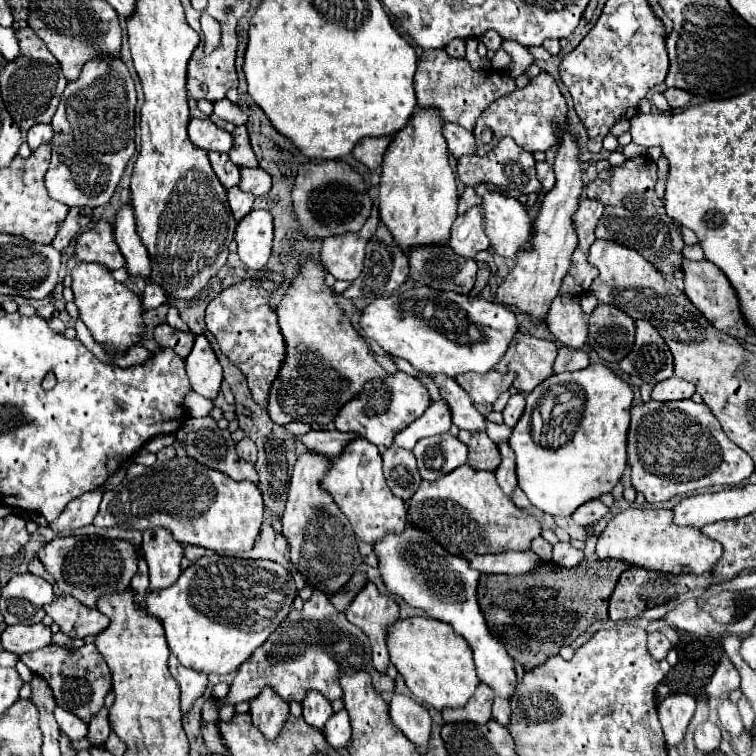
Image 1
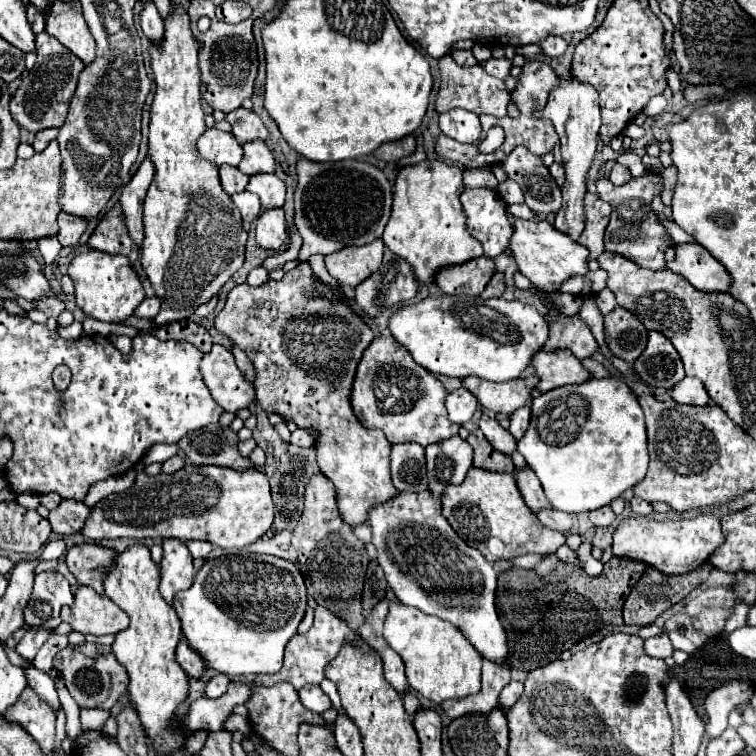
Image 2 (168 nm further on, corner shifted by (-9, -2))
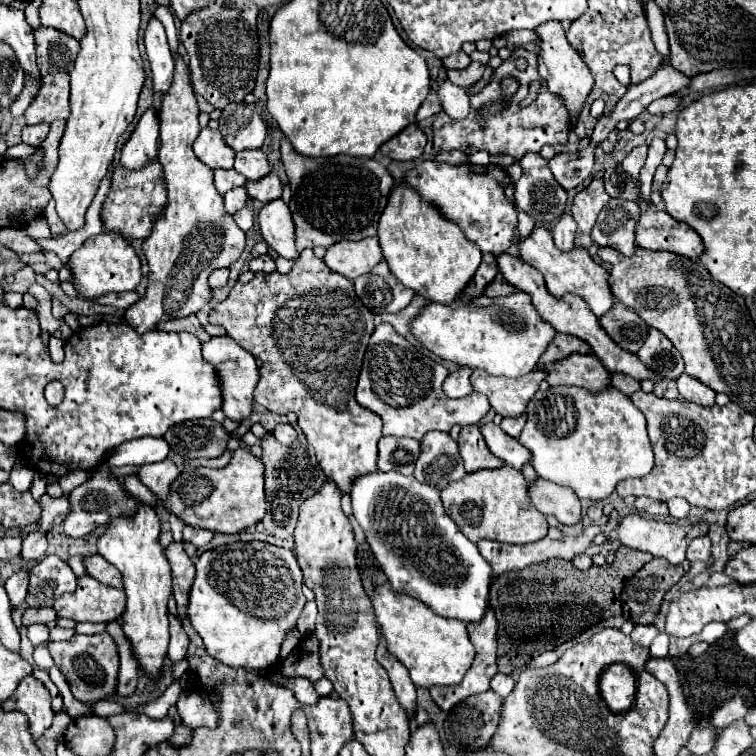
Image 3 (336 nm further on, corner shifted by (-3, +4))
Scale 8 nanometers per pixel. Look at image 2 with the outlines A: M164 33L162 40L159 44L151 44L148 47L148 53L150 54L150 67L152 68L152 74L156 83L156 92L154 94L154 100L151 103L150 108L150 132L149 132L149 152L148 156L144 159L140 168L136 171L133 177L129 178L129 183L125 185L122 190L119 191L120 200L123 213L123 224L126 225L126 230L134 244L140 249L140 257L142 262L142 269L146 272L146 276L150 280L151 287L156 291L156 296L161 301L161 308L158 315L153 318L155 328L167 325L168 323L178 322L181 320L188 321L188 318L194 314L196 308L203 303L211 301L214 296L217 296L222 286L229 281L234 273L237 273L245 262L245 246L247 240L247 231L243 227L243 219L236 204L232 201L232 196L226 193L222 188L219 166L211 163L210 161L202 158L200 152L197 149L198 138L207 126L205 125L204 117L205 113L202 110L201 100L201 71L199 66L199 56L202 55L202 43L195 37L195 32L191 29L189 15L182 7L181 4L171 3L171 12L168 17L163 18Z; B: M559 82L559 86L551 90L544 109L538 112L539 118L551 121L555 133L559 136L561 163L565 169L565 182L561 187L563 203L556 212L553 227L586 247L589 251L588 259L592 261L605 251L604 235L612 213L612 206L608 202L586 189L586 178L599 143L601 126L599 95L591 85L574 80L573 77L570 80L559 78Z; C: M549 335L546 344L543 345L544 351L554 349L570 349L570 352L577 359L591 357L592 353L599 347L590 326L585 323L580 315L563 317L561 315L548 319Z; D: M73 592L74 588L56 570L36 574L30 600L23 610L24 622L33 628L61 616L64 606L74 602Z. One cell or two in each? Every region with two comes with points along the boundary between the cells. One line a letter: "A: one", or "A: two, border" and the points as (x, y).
A: two, border (148, 155), (148, 160), (153, 165), (153, 176), (142, 204), (141, 248)
B: two, border (587, 191), (584, 197), (585, 226), (577, 242)
C: one
D: one

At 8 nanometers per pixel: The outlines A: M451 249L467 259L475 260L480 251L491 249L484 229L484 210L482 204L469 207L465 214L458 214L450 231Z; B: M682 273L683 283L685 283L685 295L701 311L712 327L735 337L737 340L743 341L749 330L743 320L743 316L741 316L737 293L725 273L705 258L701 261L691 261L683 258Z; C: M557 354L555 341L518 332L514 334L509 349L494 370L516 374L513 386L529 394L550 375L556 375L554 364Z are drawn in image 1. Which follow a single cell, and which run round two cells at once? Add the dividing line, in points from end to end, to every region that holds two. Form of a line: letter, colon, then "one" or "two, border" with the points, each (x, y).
A: one
B: one
C: one

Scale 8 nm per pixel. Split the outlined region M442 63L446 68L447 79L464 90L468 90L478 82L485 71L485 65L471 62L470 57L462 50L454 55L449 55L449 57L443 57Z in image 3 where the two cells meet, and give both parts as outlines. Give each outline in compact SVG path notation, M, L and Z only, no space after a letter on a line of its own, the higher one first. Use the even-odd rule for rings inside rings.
M460 50L454 55L443 57L442 63L446 69L465 69L471 63L471 59L464 51Z
M471 62L465 69L446 69L447 79L464 90L468 90L481 79L485 71L484 67L482 63Z

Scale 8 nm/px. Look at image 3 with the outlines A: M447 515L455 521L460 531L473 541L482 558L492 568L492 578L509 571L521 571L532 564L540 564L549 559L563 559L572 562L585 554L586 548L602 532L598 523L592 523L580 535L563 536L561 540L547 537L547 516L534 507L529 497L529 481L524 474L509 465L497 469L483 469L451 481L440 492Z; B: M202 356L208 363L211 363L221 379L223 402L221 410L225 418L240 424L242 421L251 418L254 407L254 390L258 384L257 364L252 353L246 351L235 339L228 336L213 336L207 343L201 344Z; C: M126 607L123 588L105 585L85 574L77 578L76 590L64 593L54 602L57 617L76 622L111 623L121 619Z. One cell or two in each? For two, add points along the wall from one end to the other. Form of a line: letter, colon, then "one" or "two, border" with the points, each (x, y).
A: two, border (546, 536), (526, 543), (509, 543), (481, 538), (475, 544)
B: one
C: one

